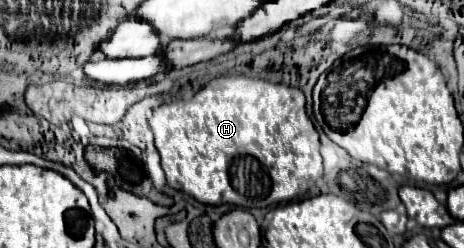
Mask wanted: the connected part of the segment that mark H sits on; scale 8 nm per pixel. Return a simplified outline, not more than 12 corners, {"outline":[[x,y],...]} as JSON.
{"outline":[[210,80],[148,122],[168,186],[266,208],[322,176],[300,88]]}

